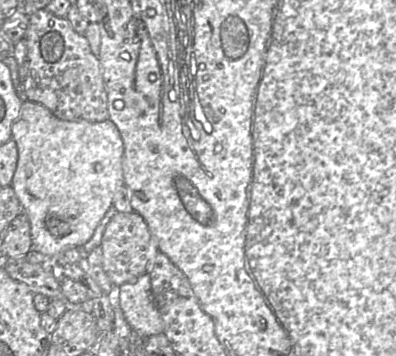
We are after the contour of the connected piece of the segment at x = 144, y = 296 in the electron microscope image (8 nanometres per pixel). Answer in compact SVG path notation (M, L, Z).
M149 274L115 288L114 298L119 300L124 317L134 332L146 337L163 333L164 324L153 299Z

